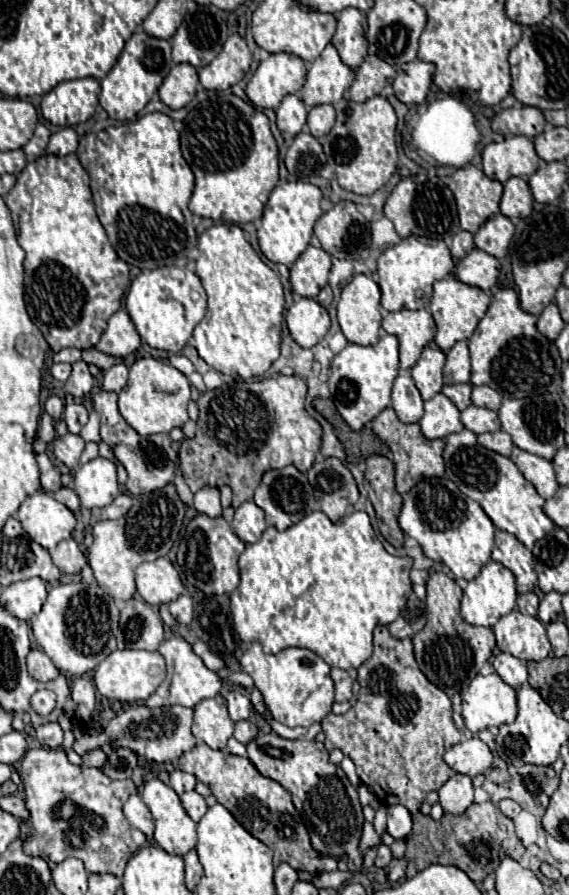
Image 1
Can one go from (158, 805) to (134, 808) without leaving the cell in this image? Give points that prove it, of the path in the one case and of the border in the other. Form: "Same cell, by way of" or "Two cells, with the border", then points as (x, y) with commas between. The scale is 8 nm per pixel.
Two cells, with the border (141, 795), (143, 801), (145, 802), (145, 805), (147, 805), (149, 811), (151, 812), (153, 823), (155, 824), (153, 843)

